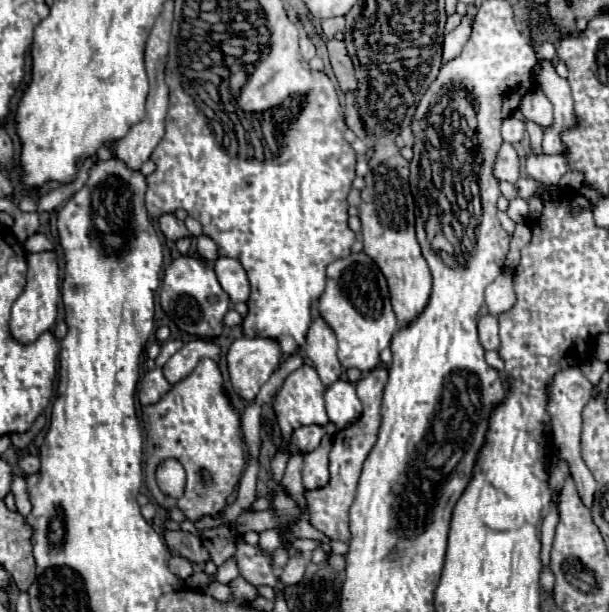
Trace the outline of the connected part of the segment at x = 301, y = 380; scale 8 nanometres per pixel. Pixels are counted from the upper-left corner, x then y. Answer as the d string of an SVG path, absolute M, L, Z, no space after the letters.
M303 364L301 368L297 368L295 372L291 372L291 374L285 378L283 386L277 390L275 400L273 400L273 410L275 410L277 424L279 424L281 430L282 448L280 448L279 452L275 455L271 464L271 477L275 482L281 481L290 458L290 454L288 450L285 450L286 447L284 444L288 442L292 431L295 430L295 428L299 428L299 426L311 426L311 424L325 426L325 424L329 422L327 412L325 412L325 404L323 404L323 394L325 394L325 386L321 384L321 380L319 380L315 368L309 366L309 364Z

